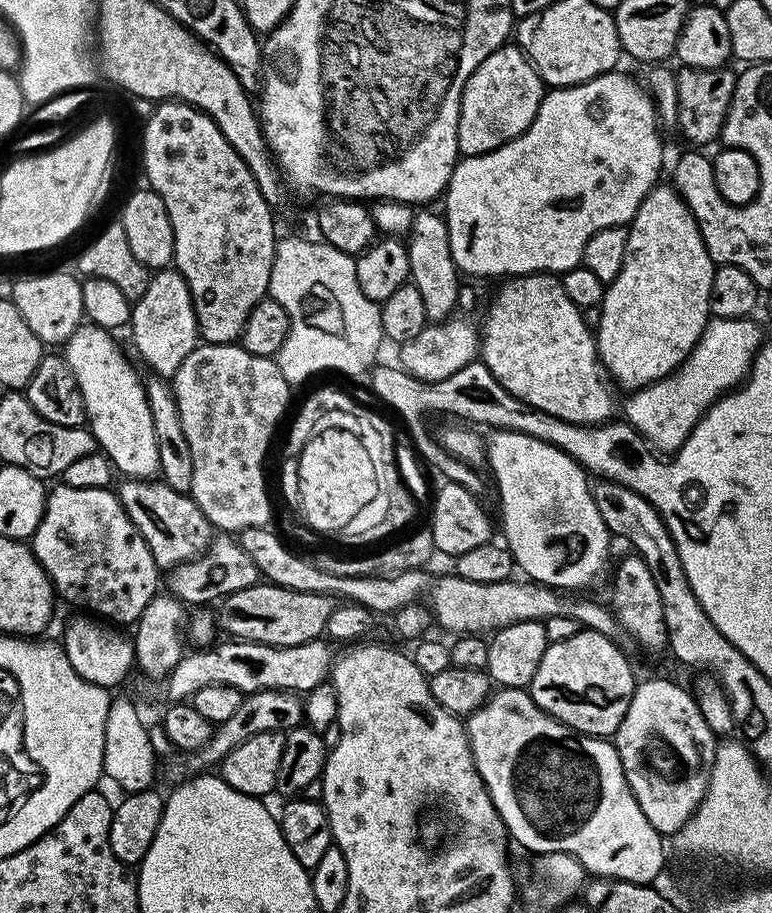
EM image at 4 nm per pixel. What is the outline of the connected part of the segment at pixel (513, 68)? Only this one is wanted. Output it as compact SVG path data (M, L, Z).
M505 46L490 54L476 67L460 95L458 146L461 153L481 156L521 136L534 122L545 95L544 81L519 47Z

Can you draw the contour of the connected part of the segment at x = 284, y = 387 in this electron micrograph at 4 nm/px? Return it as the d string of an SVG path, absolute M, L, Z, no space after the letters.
M201 343L178 366L170 378L172 396L178 406L178 418L182 418L182 434L190 442L190 454L194 458L194 482L191 497L206 514L213 529L224 534L239 534L247 528L263 528L272 516L272 504L264 489L264 455L272 440L276 423L288 408L290 386L282 370L270 356L250 354L235 344Z

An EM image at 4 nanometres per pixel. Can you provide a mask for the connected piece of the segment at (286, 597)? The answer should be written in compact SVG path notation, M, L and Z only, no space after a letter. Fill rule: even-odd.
M258 582L253 588L243 588L223 597L220 606L218 624L223 631L225 628L229 632L229 637L285 648L321 639L325 635L324 627L332 613L334 600L331 596L302 594L279 588L276 584Z

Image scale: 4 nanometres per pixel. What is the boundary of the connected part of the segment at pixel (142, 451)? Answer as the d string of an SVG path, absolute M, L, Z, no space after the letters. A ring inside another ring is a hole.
M85 323L63 345L62 355L78 382L78 390L82 390L86 427L96 440L99 451L112 461L113 469L121 477L146 480L155 477L160 470L148 390L112 336L115 335L107 328Z

